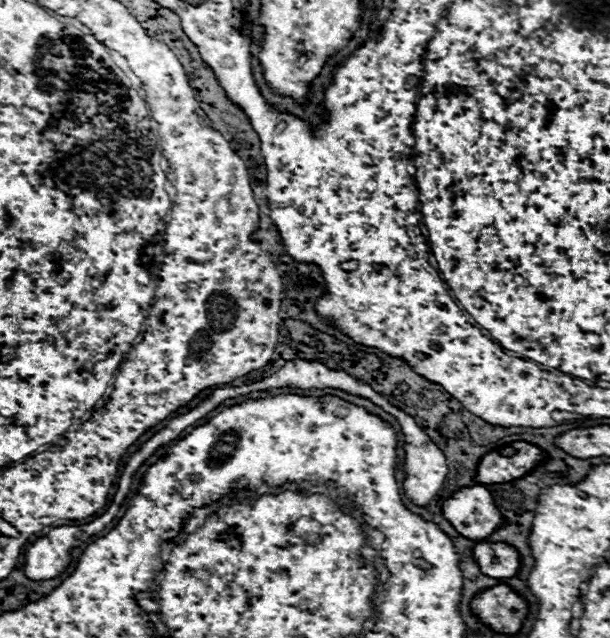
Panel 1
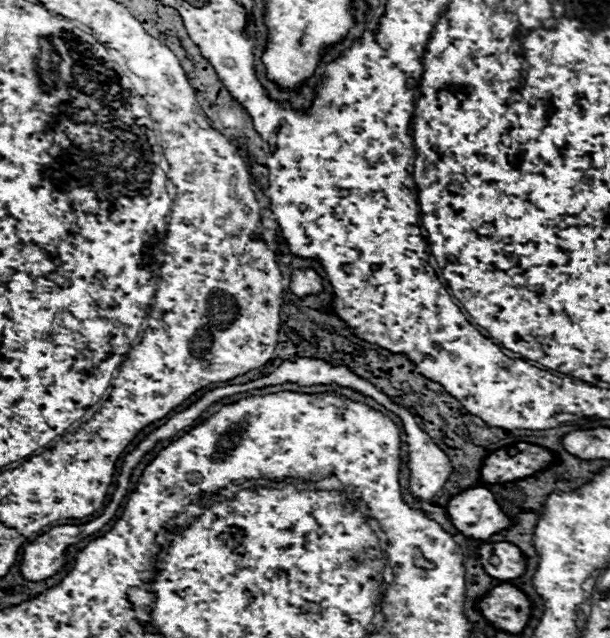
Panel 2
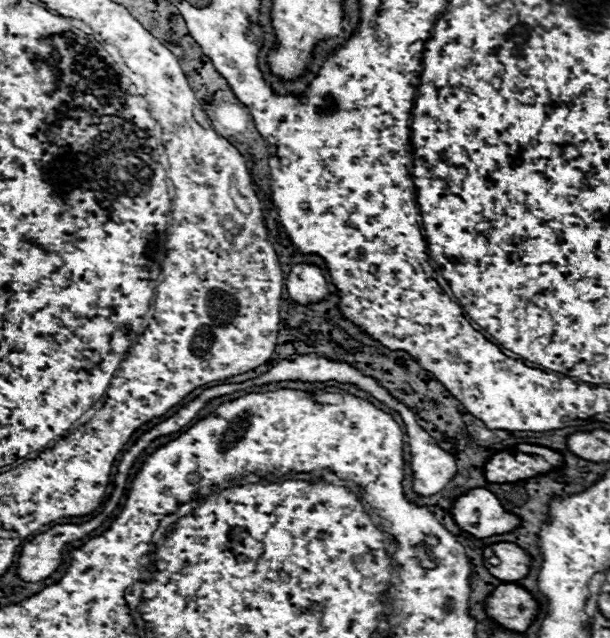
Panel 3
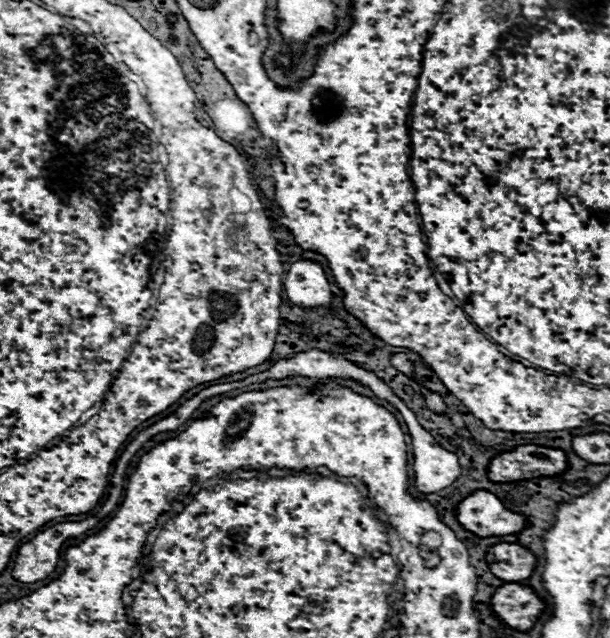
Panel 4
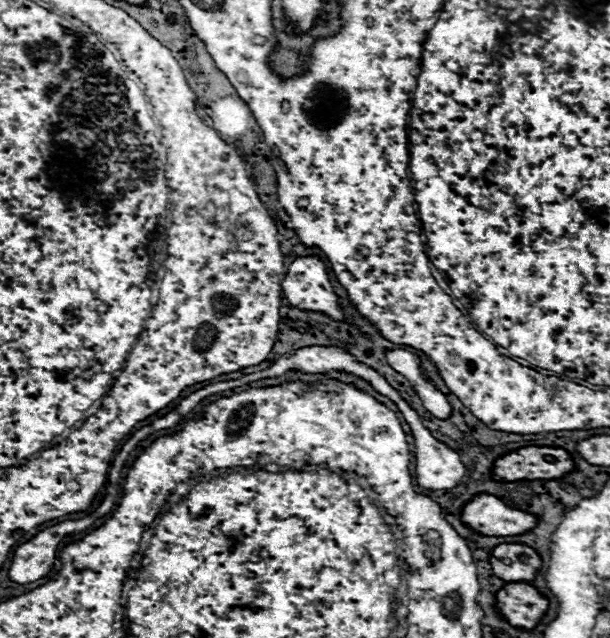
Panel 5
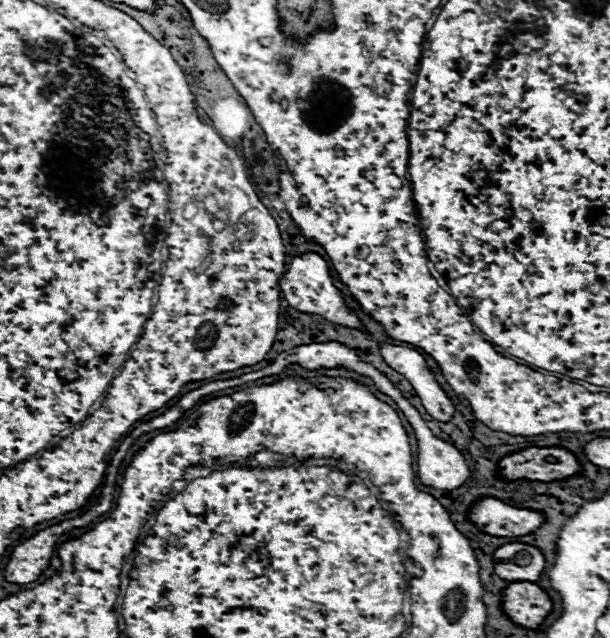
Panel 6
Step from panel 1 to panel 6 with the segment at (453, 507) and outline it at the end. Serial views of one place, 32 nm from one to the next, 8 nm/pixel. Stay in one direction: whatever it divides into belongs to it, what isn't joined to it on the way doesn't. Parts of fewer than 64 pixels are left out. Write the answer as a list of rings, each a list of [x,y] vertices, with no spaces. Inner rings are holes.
[[[482,498],[472,510],[470,520],[492,536],[524,536],[538,530],[546,518],[536,510],[520,510],[496,498]]]

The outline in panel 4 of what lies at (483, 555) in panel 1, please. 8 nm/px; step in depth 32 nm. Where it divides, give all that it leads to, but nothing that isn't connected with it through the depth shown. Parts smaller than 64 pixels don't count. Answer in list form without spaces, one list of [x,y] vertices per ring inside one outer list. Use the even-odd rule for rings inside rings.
[[[496,544],[488,550],[488,564],[492,574],[504,582],[522,582],[532,576],[538,558],[520,544]]]

